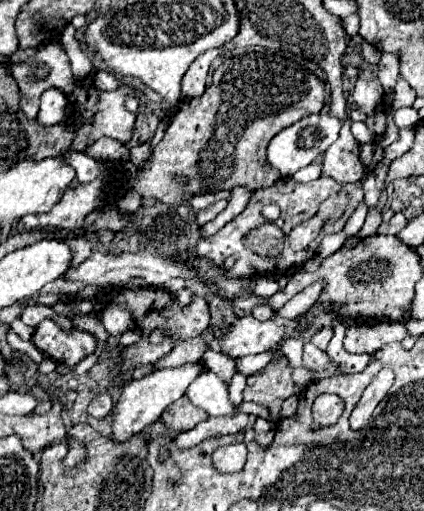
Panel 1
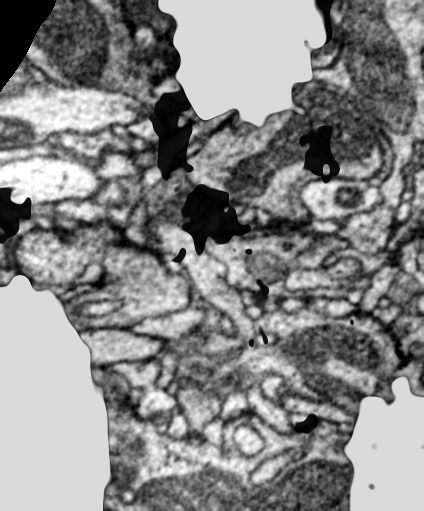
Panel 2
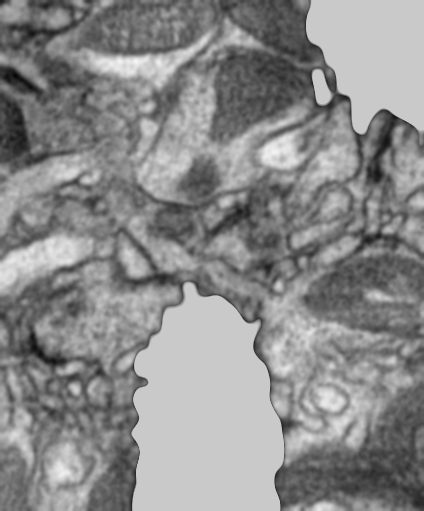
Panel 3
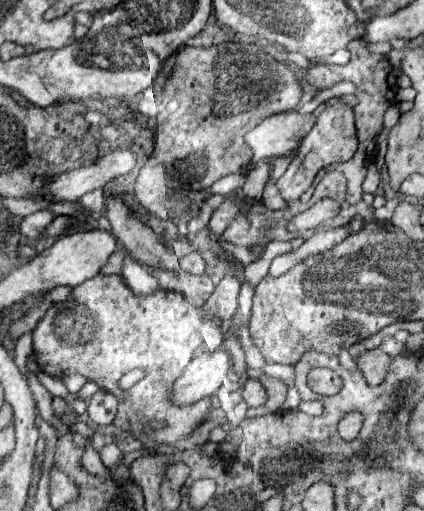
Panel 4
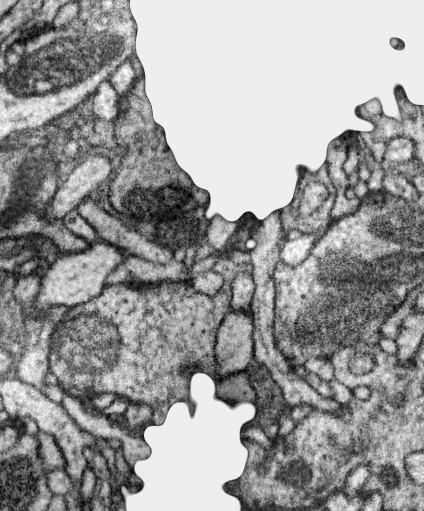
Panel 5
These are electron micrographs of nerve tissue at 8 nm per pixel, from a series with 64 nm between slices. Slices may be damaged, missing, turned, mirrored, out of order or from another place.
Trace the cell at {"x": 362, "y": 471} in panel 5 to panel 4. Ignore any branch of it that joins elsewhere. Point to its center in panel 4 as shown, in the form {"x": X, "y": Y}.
{"x": 273, "y": 507}

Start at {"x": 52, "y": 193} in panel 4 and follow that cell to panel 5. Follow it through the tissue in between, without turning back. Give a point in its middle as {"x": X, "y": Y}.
{"x": 88, "y": 176}

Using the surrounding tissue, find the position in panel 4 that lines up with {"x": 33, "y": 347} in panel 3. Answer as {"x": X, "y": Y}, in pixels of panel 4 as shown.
{"x": 37, "y": 364}

